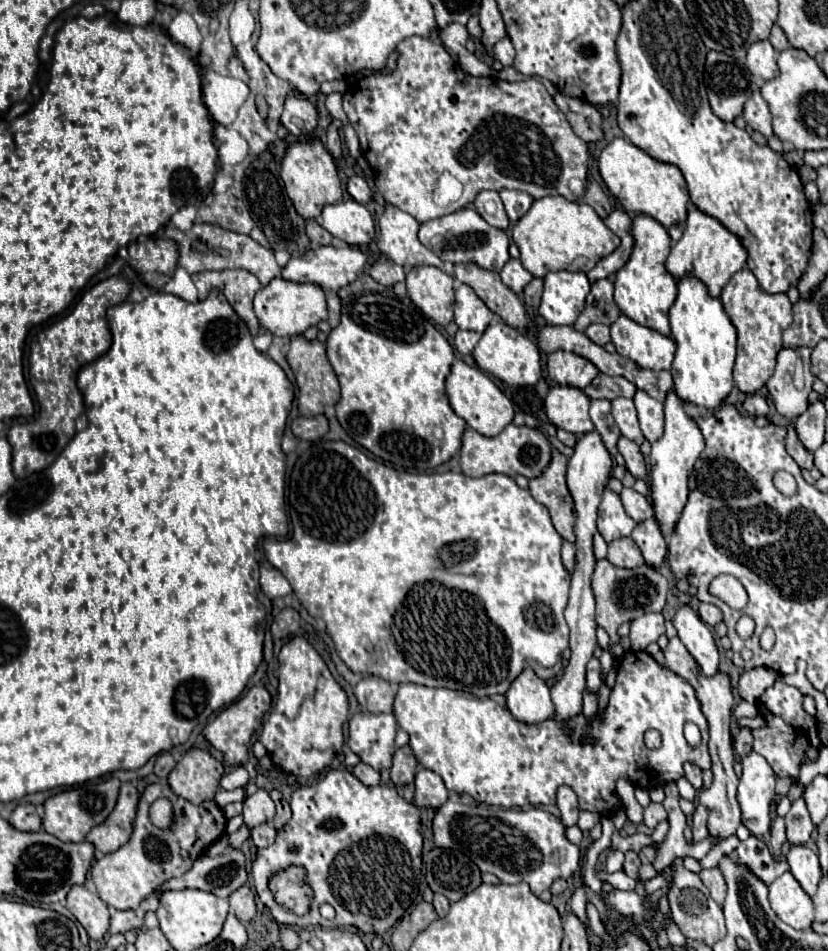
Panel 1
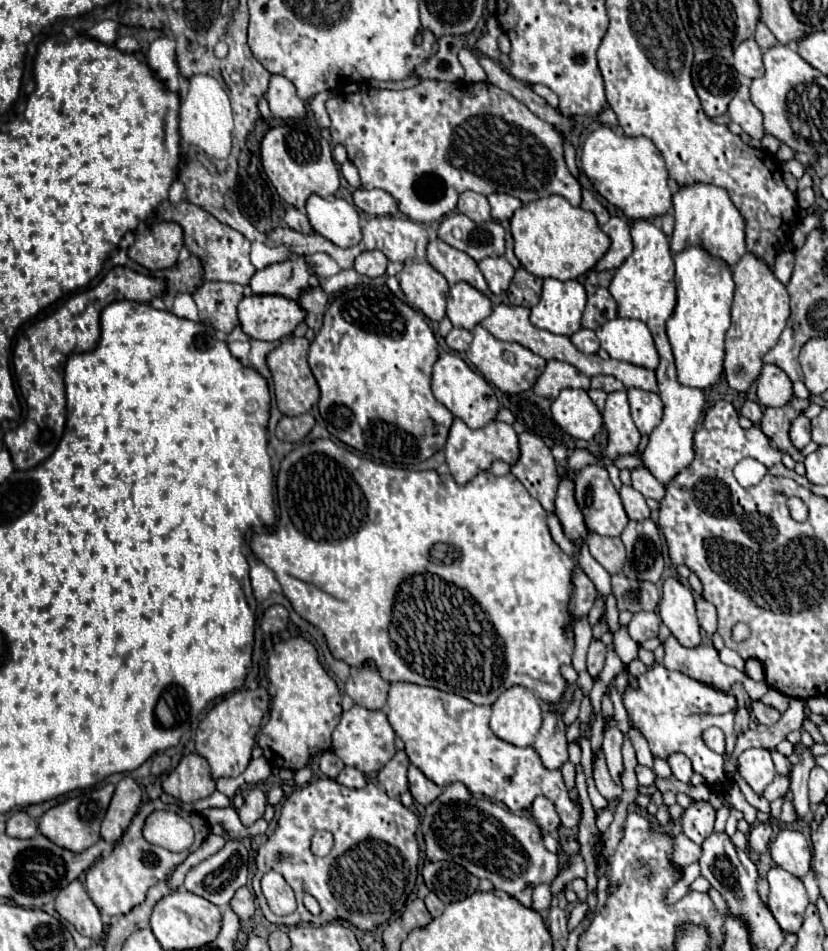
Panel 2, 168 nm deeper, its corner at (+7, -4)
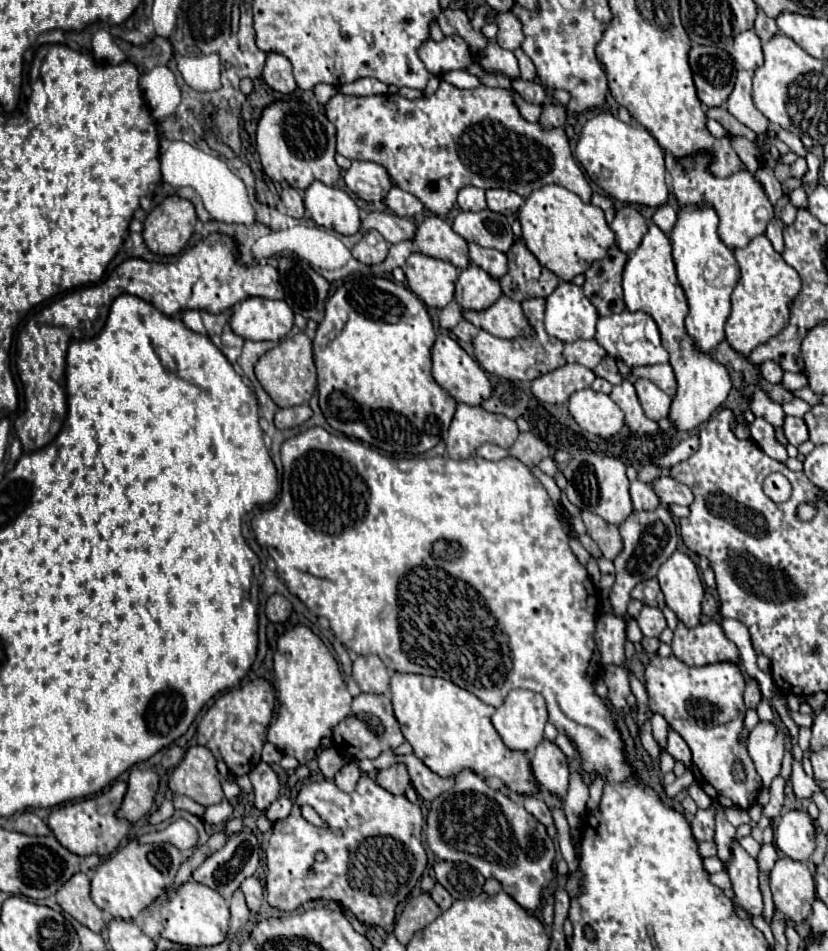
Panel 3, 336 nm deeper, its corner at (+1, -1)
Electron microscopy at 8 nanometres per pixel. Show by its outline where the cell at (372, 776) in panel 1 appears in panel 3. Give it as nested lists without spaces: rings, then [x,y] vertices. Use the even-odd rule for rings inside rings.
[[[352,762],[352,764],[346,764],[346,766],[336,774],[334,782],[336,782],[336,786],[338,786],[340,790],[344,790],[344,792],[352,792],[352,790],[356,788],[360,776],[362,776],[362,772],[360,772],[358,764]]]

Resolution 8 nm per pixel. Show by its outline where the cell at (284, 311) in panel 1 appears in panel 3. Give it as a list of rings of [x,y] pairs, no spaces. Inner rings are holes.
[[[246,298],[234,308],[230,326],[246,340],[274,340],[284,338],[294,326],[294,312],[284,300]]]

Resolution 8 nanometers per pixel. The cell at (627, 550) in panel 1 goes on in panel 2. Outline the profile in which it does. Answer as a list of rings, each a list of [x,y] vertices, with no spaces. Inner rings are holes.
[[[588,533],[586,543],[590,547],[592,557],[608,571],[608,573],[620,573],[620,567],[624,567],[626,549],[620,537],[602,537],[596,533]]]

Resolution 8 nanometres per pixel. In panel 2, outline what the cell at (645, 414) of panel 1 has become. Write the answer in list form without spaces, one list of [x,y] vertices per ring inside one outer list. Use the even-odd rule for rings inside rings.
[[[628,389],[628,401],[636,427],[640,429],[642,435],[650,435],[652,429],[662,419],[662,411],[664,411],[662,399],[656,393],[644,389]]]

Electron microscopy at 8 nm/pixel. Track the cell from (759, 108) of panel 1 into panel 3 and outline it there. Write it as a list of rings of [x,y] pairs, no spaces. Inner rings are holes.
[[[748,70],[738,72],[734,92],[730,94],[726,104],[728,104],[728,112],[734,114],[738,118],[738,122],[748,126],[756,134],[766,134],[770,128],[770,122],[752,102],[752,76],[754,74]]]

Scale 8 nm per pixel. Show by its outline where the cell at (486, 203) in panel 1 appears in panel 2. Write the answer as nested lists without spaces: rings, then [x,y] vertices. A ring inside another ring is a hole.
[[[464,191],[458,199],[458,211],[468,215],[472,221],[476,223],[482,223],[482,221],[488,221],[490,219],[490,205],[488,205],[488,199],[480,193],[474,193],[474,191]]]

